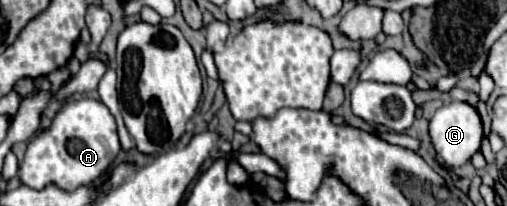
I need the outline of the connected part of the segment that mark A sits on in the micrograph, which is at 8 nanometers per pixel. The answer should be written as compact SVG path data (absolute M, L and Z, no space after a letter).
M89 98L69 100L57 112L49 130L29 140L23 164L19 166L19 178L36 190L42 190L47 184L55 184L61 190L75 190L99 180L109 170L119 148L115 118L103 102Z

